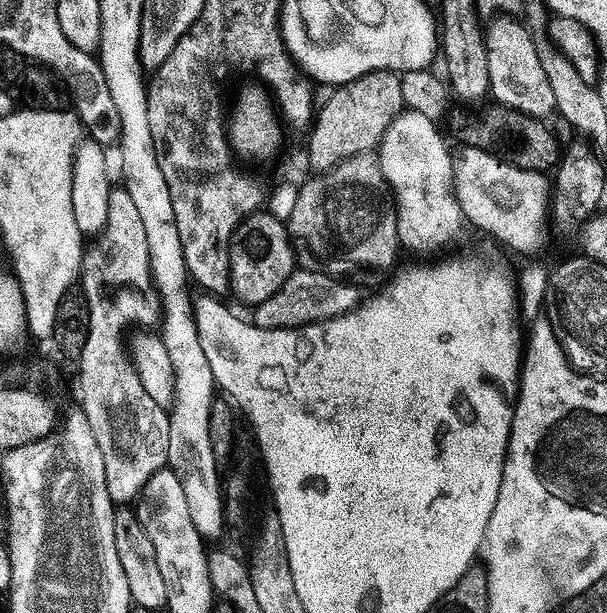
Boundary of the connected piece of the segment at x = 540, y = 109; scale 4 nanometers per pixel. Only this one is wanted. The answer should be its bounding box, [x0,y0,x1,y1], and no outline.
[485,16,556,119]

